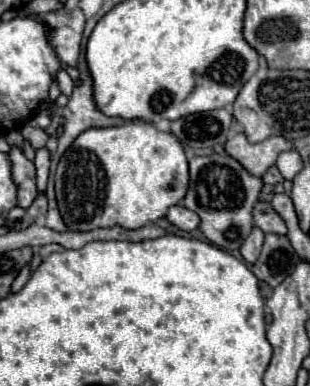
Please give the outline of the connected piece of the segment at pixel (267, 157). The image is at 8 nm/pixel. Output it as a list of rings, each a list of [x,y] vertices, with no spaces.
[[[236,134],[224,148],[234,160],[244,164],[248,172],[252,172],[254,176],[262,176],[270,166],[274,166],[280,152],[292,150],[292,142],[284,136],[270,136],[260,144],[252,144],[244,134]]]

